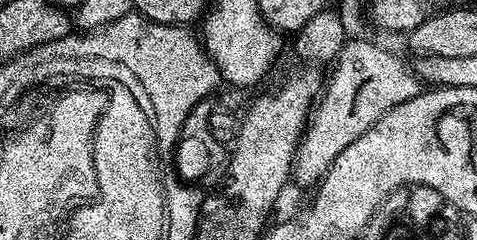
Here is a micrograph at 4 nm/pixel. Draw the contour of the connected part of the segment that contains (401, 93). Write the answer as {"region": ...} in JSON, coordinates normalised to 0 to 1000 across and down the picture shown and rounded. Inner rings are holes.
{"region":[[[732,167],[694,288],[696,325],[692,317],[686,325],[658,442],[646,529],[637,542],[637,567],[629,575],[627,613],[621,617],[621,663],[612,675],[610,750],[623,754],[629,771],[646,771],[637,779],[669,775],[686,729],[690,696],[704,675],[704,654],[717,629],[725,629],[725,613],[734,613],[734,596],[742,596],[751,563],[776,546],[776,529],[784,529],[784,513],[792,513],[792,496],[801,496],[809,463],[834,446],[834,429],[851,429],[862,404],[874,404],[885,379],[874,308],[857,275],[855,292],[818,208],[803,204],[780,171]]]}

